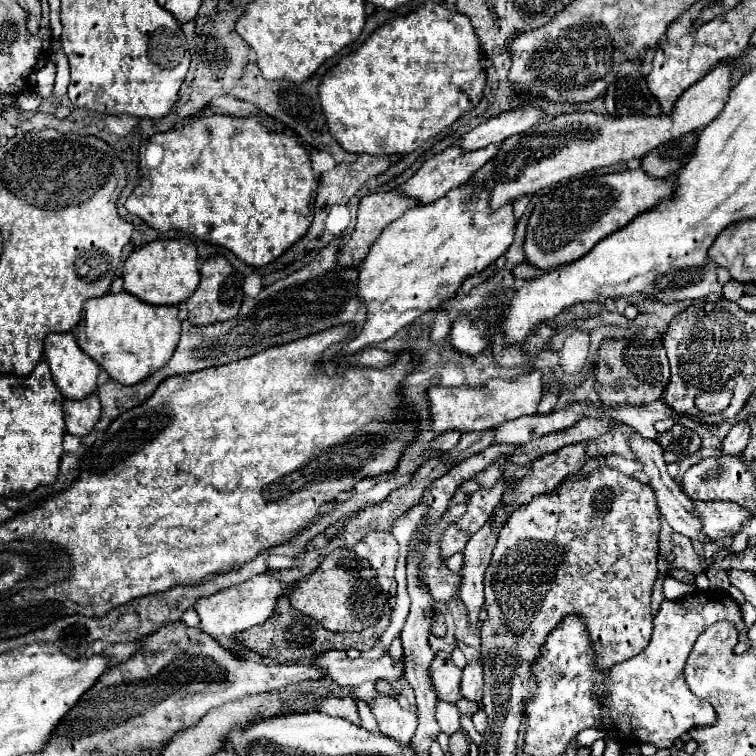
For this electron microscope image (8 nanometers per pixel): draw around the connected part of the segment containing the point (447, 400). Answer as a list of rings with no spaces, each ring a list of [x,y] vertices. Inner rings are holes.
[[[538,369],[530,371],[528,375],[520,375],[514,381],[504,379],[490,379],[482,387],[430,387],[426,391],[428,409],[430,409],[430,423],[432,431],[436,435],[442,435],[446,431],[486,431],[494,429],[496,425],[504,421],[518,419],[522,415],[534,415],[536,407],[542,399],[542,373]]]

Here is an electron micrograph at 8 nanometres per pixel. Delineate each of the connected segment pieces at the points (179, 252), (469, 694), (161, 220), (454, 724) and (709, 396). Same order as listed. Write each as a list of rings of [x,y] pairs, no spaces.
[[[156,239],[136,251],[124,263],[124,291],[152,305],[178,305],[198,287],[198,253],[190,239]]]
[[[472,663],[466,665],[462,673],[462,683],[460,683],[460,695],[466,701],[478,703],[482,699],[482,685],[484,685],[484,675],[482,675],[482,663]]]
[[[202,115],[202,117],[196,117],[192,119],[188,125],[184,127],[178,127],[178,129],[172,129],[172,131],[166,131],[166,133],[156,133],[152,135],[150,139],[146,139],[142,143],[142,147],[146,147],[148,143],[158,143],[164,147],[164,159],[158,167],[154,169],[148,169],[146,171],[146,179],[144,183],[140,183],[142,187],[140,189],[134,189],[132,195],[126,199],[126,209],[128,213],[132,215],[138,215],[144,223],[148,223],[152,229],[156,231],[168,231],[168,229],[180,229],[180,231],[186,231],[186,233],[192,233],[196,235],[198,239],[210,243],[210,245],[220,245],[220,247],[226,247],[228,251],[232,251],[240,261],[244,261],[246,265],[252,265],[252,267],[264,267],[272,261],[276,261],[290,245],[294,245],[310,227],[312,223],[312,217],[314,217],[314,211],[312,211],[312,199],[314,199],[314,193],[316,193],[316,187],[318,187],[318,179],[316,175],[312,173],[312,167],[310,167],[310,157],[306,153],[306,149],[292,137],[288,135],[282,135],[282,133],[274,133],[274,131],[268,131],[262,123],[258,123],[254,117],[230,117],[230,115]]]
[[[438,701],[438,705],[436,705],[436,719],[438,719],[438,725],[440,725],[442,733],[454,735],[456,731],[460,731],[460,713],[454,707],[454,703]]]
[[[720,391],[720,393],[700,393],[696,397],[696,409],[708,415],[718,415],[724,409],[730,407],[732,401],[732,391]]]

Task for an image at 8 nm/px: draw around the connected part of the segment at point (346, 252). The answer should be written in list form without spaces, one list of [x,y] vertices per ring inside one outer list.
[[[372,193],[362,197],[358,205],[358,221],[350,239],[338,251],[338,263],[342,267],[352,267],[364,259],[368,247],[378,239],[380,231],[404,215],[412,203],[404,195],[394,193]]]

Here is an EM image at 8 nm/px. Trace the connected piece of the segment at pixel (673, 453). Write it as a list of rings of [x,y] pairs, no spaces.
[[[676,423],[667,433],[660,435],[660,445],[664,449],[666,463],[675,463],[700,449],[700,437],[694,431],[686,429],[685,425]]]

